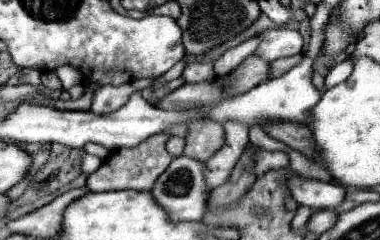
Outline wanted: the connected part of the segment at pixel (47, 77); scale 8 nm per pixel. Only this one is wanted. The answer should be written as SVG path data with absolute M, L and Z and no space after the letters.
M54 70L42 72L42 84L44 84L48 90L60 90L60 88L62 88L62 84L60 84L60 80L58 80L58 76L56 76Z

